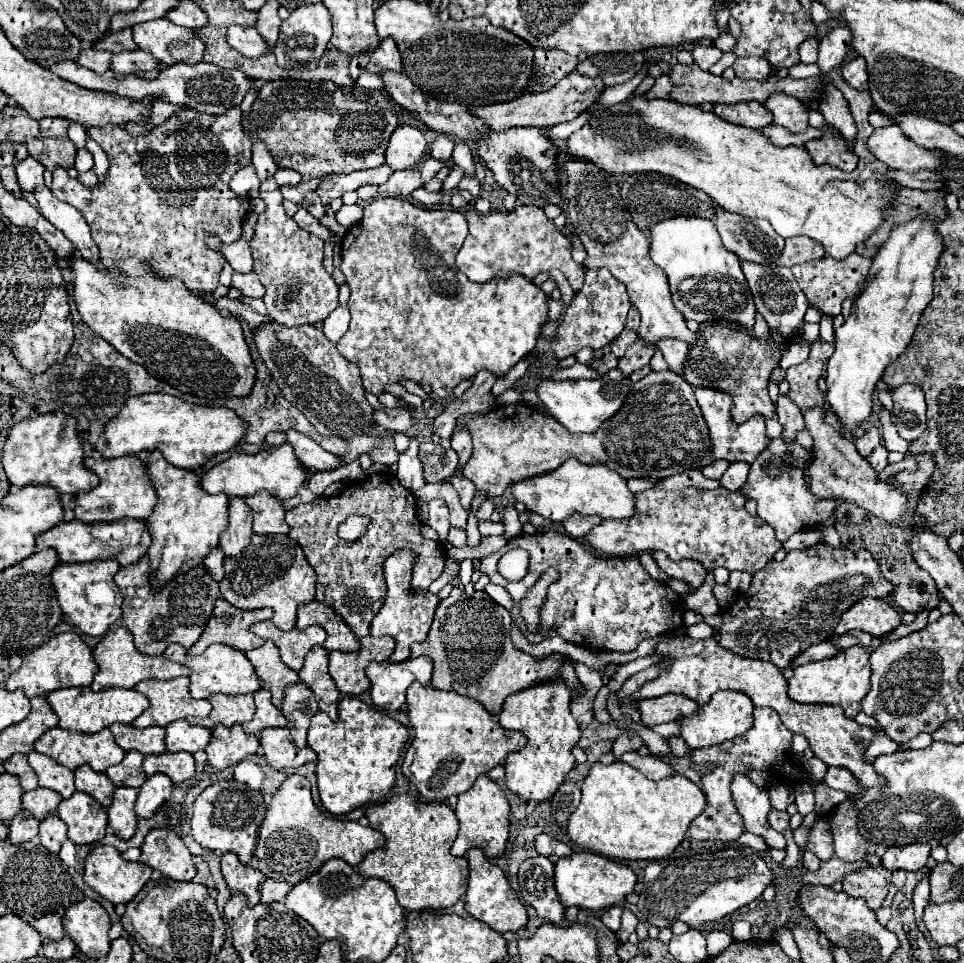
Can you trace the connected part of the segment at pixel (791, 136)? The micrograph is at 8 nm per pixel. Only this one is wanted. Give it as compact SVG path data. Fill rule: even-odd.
M768 125L768 127L762 129L762 133L768 137L768 141L776 147L788 147L788 145L798 145L800 147L800 145L808 143L810 139L820 137L824 131L826 131L826 127L824 129L812 129L810 127L806 133L790 133L788 129L782 129L778 125Z

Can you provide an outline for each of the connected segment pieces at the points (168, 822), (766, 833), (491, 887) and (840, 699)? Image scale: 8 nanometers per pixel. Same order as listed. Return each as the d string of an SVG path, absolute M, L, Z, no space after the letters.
M198 769L194 779L188 779L188 781L174 785L172 797L154 813L154 817L138 821L136 835L132 839L128 839L130 847L140 847L144 837L148 835L148 831L154 827L172 829L174 833L178 833L182 837L182 841L188 841L192 837L190 835L190 819L192 819L194 799L198 797L198 793L204 787L208 787L212 783L214 781L212 781L210 773L206 769Z
M736 775L736 779L732 779L732 797L736 799L736 809L744 819L746 831L764 837L770 849L786 847L784 835L778 833L768 823L768 813L770 813L768 791L756 787L748 777Z
M472 847L468 851L468 863L470 863L470 879L468 879L468 891L466 891L466 911L498 933L522 929L528 923L526 907L520 903L504 871L494 861L486 859L480 847Z
M874 639L870 649L864 647L848 647L844 651L840 651L840 655L834 655L832 659L822 659L822 661L814 661L808 665L800 665L796 667L792 673L792 677L788 679L788 695L796 701L796 703L824 703L824 705L838 705L844 709L846 717L856 717L856 713L860 711L860 701L864 699L864 695L870 689L870 665L868 665L868 657L870 653L882 643L882 639Z

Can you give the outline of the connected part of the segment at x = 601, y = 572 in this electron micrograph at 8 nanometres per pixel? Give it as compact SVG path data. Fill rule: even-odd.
M540 531L536 535L518 535L514 539L510 539L500 551L492 553L490 557L482 559L480 571L486 573L490 577L492 583L502 585L514 599L514 609L512 609L512 619L518 623L520 631L526 635L526 639L530 643L540 643L542 639L552 635L560 635L564 641L570 641L574 645L586 647L586 649L596 649L596 651L634 651L638 647L638 643L646 637L656 637L656 635L664 635L674 631L676 627L682 627L682 617L684 617L684 599L680 599L680 595L676 591L672 591L672 587L664 587L660 581L652 579L648 575L648 571L640 565L640 561L636 557L598 557L590 547L586 547L584 543L572 539L566 533L558 533L558 531ZM522 547L528 551L530 555L530 563L528 563L528 573L524 575L524 579L520 581L508 581L498 573L498 559L510 551ZM554 567L558 571L558 581L554 581L550 585L550 597L548 601L544 601L544 605L540 607L540 623L536 633L530 633L522 615L520 615L520 603L526 597L526 593L530 591L530 587L542 577L542 573L546 569Z

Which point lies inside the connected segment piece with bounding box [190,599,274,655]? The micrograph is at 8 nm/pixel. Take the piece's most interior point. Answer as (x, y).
(229, 625)

